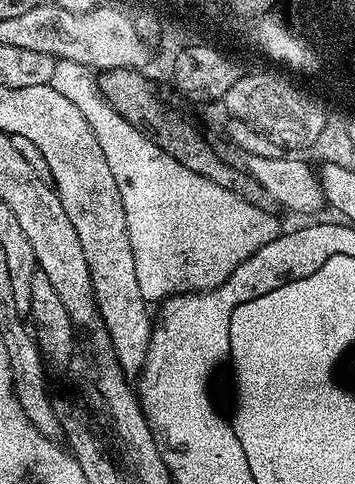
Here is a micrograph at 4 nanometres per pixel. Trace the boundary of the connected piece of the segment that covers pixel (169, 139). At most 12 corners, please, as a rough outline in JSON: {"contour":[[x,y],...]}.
{"contour":[[105,68],[110,106],[174,162],[272,212],[270,194],[152,93],[143,71]]}

